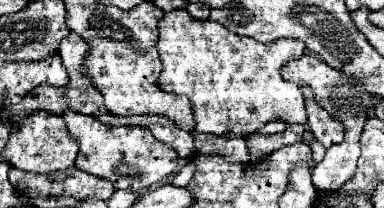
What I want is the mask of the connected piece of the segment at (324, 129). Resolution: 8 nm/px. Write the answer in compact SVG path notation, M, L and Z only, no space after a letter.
M302 88L304 96L306 96L306 112L308 112L308 126L312 128L312 134L316 140L320 140L320 144L324 148L330 148L334 144L340 144L344 138L344 128L342 124L332 118L324 108L320 108L314 100L312 100L312 92L310 88Z

